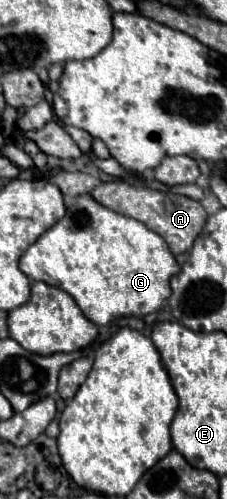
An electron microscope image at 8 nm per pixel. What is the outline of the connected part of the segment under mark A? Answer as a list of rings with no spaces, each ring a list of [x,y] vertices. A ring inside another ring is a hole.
[[[111,180],[111,182],[99,184],[91,194],[99,204],[103,204],[119,214],[131,216],[131,218],[143,222],[149,230],[157,232],[169,244],[169,250],[173,254],[189,252],[207,220],[207,212],[203,210],[203,206],[197,200],[191,200],[187,196],[173,194],[173,192],[161,192],[161,190],[153,190],[153,188],[135,186],[125,180]]]

